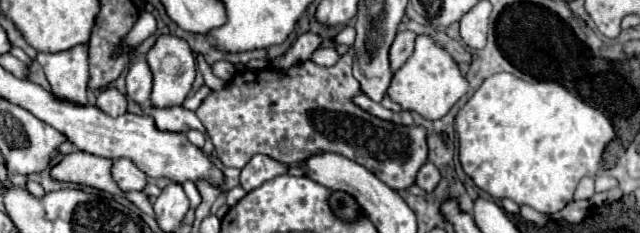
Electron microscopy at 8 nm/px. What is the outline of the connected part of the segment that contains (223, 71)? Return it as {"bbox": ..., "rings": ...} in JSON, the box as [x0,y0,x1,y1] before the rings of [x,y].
{"bbox":[212,60,236,80],"rings":[[[218,60],[216,64],[212,64],[212,72],[218,76],[218,78],[222,78],[222,80],[232,80],[234,78],[234,74],[236,74],[236,70],[234,70],[234,66],[230,64],[230,62],[226,62],[226,60]]]}

